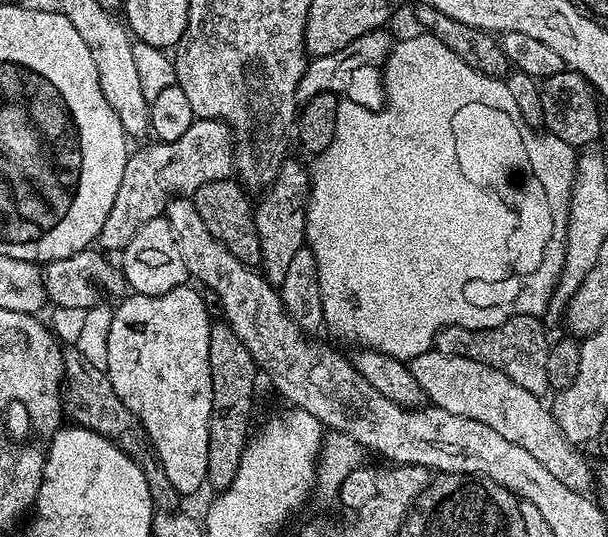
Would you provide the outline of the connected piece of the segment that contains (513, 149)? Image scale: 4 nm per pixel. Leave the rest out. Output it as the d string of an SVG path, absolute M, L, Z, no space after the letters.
M428 33L394 42L385 60L383 78L387 106L372 111L351 101L338 102L333 117L335 137L311 167L309 203L305 207L305 241L315 257L319 293L323 300L324 324L333 328L341 323L345 331L357 331L358 344L383 352L393 359L408 361L434 348L438 332L449 325L485 330L495 328L515 317L542 316L553 296L553 286L561 276L565 260L565 242L569 224L569 202L573 196L573 178L577 172L578 148L567 141L534 129L515 105L508 82L496 75L476 71L463 57L456 55L439 37Z

